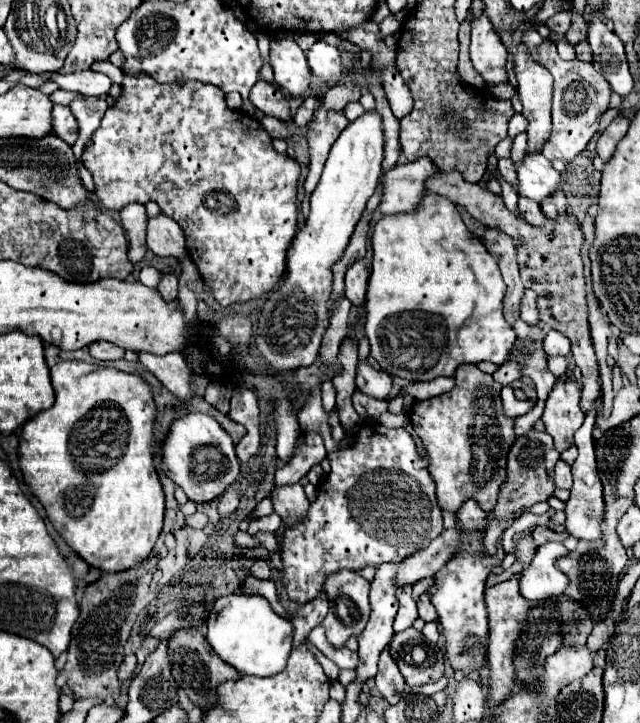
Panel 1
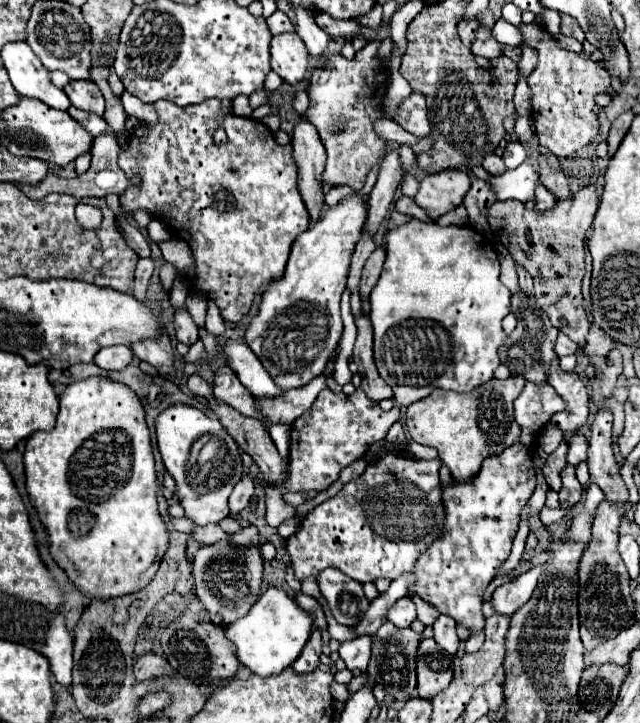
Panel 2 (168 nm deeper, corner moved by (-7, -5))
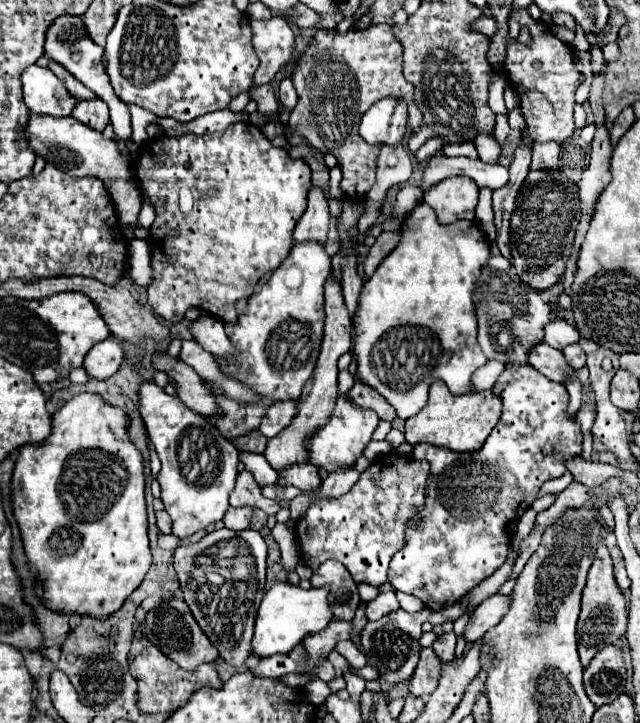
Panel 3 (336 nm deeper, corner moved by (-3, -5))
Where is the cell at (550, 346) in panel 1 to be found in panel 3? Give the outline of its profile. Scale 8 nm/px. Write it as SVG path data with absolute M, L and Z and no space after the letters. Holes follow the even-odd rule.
M551 321L551 325L545 325L545 343L553 349L565 349L567 345L573 345L579 341L579 331L569 325L567 321Z

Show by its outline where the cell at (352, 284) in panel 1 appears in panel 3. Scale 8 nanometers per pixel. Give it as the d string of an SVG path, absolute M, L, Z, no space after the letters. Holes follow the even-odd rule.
M383 231L383 233L375 239L373 247L369 249L369 255L367 255L365 261L363 261L363 271L365 271L367 277L373 275L373 271L379 267L379 263L383 261L383 257L389 255L389 253L393 251L393 247L397 247L397 243L399 243L399 233L397 233L397 231L395 231L395 233L385 233L385 231Z

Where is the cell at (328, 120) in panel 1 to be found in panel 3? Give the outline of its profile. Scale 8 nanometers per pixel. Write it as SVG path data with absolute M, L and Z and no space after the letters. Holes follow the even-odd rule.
M369 27L365 31L347 31L345 35L319 29L307 51L299 57L293 71L293 85L297 89L299 103L291 111L289 129L305 137L323 155L335 155L343 171L341 189L349 199L365 197L375 183L375 167L381 143L369 145L359 135L359 121L375 101L383 97L407 101L409 133L423 127L423 115L413 99L415 87L403 77L401 45L393 37L391 27Z

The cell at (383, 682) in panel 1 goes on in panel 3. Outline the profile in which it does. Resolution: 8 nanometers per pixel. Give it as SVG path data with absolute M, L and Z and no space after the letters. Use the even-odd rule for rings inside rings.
M469 595L461 601L457 601L451 609L443 609L443 611L437 611L437 613L433 613L429 609L423 609L419 613L407 613L407 611L401 609L397 613L389 613L389 615L381 617L379 621L369 621L361 631L361 645L363 645L363 651L367 655L367 665L375 667L379 671L379 679L383 679L385 683L397 685L397 683L409 681L415 667L417 667L417 661L419 661L421 623L423 621L433 621L433 625L439 625L445 619L455 621L459 615L463 615L467 605L469 605Z

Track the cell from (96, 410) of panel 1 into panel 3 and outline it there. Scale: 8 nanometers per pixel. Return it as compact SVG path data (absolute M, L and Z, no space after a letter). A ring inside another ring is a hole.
M79 393L71 397L55 415L53 415L53 431L51 435L35 445L23 445L15 463L13 471L13 513L19 523L19 531L23 537L23 547L27 553L27 561L33 569L37 569L37 579L43 587L39 589L39 595L43 603L49 609L55 611L77 611L81 615L93 615L93 617L107 617L115 613L123 601L143 583L147 571L151 569L151 549L149 549L149 537L147 537L147 505L145 505L145 473L143 473L143 455L141 451L133 445L129 437L129 415L121 407L109 405L101 395L93 393Z

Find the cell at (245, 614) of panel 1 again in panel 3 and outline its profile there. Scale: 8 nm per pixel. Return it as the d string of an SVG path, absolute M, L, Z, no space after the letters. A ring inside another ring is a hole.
M275 583L263 597L257 619L255 619L255 633L251 639L251 653L257 657L271 657L271 655L287 655L291 653L305 637L325 629L333 615L329 615L327 605L327 591L329 589L301 589L291 583Z

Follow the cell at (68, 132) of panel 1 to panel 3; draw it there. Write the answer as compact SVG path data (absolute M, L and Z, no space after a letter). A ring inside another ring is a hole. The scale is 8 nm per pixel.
M101 99L79 101L71 115L95 131L103 131L103 127L109 123L109 109Z

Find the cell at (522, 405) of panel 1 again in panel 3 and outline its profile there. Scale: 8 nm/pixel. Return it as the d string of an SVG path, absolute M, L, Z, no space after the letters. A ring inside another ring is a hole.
M507 365L495 383L495 391L503 399L503 413L483 449L475 451L473 455L457 455L449 449L425 443L419 443L413 449L415 459L425 459L431 463L425 495L427 499L421 511L419 527L409 529L405 547L393 555L389 583L395 591L419 597L431 611L451 607L503 565L511 543L507 523L531 507L545 481L565 473L565 461L569 457L577 457L581 453L579 427L575 425L573 417L567 415L569 395L565 385L549 381L531 365Z

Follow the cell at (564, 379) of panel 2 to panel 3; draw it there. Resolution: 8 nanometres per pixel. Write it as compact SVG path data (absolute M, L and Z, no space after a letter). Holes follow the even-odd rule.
M541 343L533 353L529 355L529 365L535 367L539 373L543 373L547 379L567 383L573 377L573 367L565 361L563 353L557 349L551 349L549 345Z

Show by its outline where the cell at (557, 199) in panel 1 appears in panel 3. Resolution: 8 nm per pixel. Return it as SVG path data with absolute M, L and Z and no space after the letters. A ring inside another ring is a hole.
M551 141L551 143L535 143L533 145L533 159L529 169L531 171L545 171L545 169L559 169L559 151L561 147Z

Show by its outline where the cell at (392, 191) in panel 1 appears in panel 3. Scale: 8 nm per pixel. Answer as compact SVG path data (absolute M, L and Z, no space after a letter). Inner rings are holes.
M447 177L437 185L429 187L423 193L423 201L433 207L437 213L437 221L446 225L459 221L465 217L469 221L475 219L475 205L477 205L479 189L473 179L469 177Z

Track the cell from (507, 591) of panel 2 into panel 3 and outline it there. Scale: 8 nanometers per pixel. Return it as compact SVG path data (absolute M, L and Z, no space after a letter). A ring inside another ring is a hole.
M495 593L489 599L481 601L471 615L469 625L465 627L465 633L463 633L465 641L473 643L479 637L483 637L483 633L487 633L487 629L495 627L503 619L503 615L509 611L509 605L511 605L511 597L501 595L501 593Z

